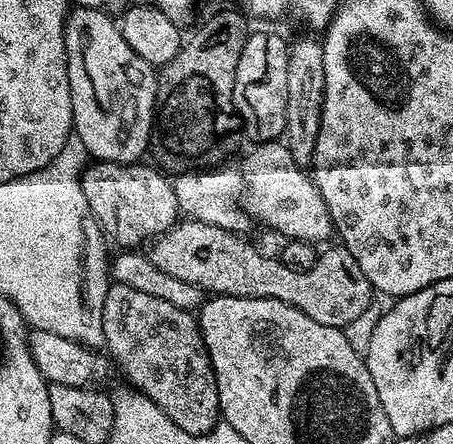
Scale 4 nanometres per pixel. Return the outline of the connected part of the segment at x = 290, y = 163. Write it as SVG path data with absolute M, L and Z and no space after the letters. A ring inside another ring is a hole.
M279 141L269 143L259 143L247 155L247 160L241 164L243 173L243 185L245 188L245 210L252 220L264 223L267 227L272 227L277 234L283 235L284 240L300 239L306 243L323 245L328 242L327 238L332 238L333 228L331 226L331 214L321 197L321 193L315 187L312 176L304 168L293 161L286 145Z

